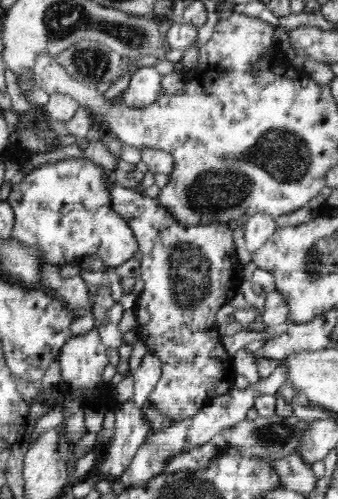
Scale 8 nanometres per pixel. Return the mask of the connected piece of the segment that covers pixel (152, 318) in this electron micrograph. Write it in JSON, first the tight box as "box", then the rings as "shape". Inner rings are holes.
{"box":[106,180,244,421],"shape":[[[118,180],[114,183],[106,184],[106,189],[109,190],[110,198],[112,198],[113,210],[130,225],[133,230],[134,236],[136,237],[140,252],[142,252],[141,262],[141,278],[144,280],[144,289],[139,294],[139,297],[134,297],[130,302],[138,320],[138,325],[135,328],[136,335],[140,341],[144,342],[147,346],[147,350],[152,354],[155,354],[161,362],[161,377],[158,379],[156,386],[150,392],[148,396],[148,404],[154,405],[156,410],[164,413],[175,421],[186,420],[186,418],[192,418],[196,412],[200,412],[202,407],[205,407],[209,402],[222,394],[228,393],[233,388],[233,381],[235,379],[235,363],[233,358],[228,355],[228,352],[224,349],[224,345],[221,343],[221,336],[218,334],[219,328],[216,322],[216,312],[224,304],[228,304],[236,294],[240,284],[242,284],[244,276],[242,270],[244,265],[239,262],[236,247],[234,246],[234,240],[232,239],[232,229],[228,227],[227,223],[208,223],[205,225],[180,225],[178,221],[174,221],[173,217],[168,214],[168,210],[164,206],[161,206],[159,202],[154,198],[148,198],[143,196],[130,188],[124,188],[120,186]]]}

